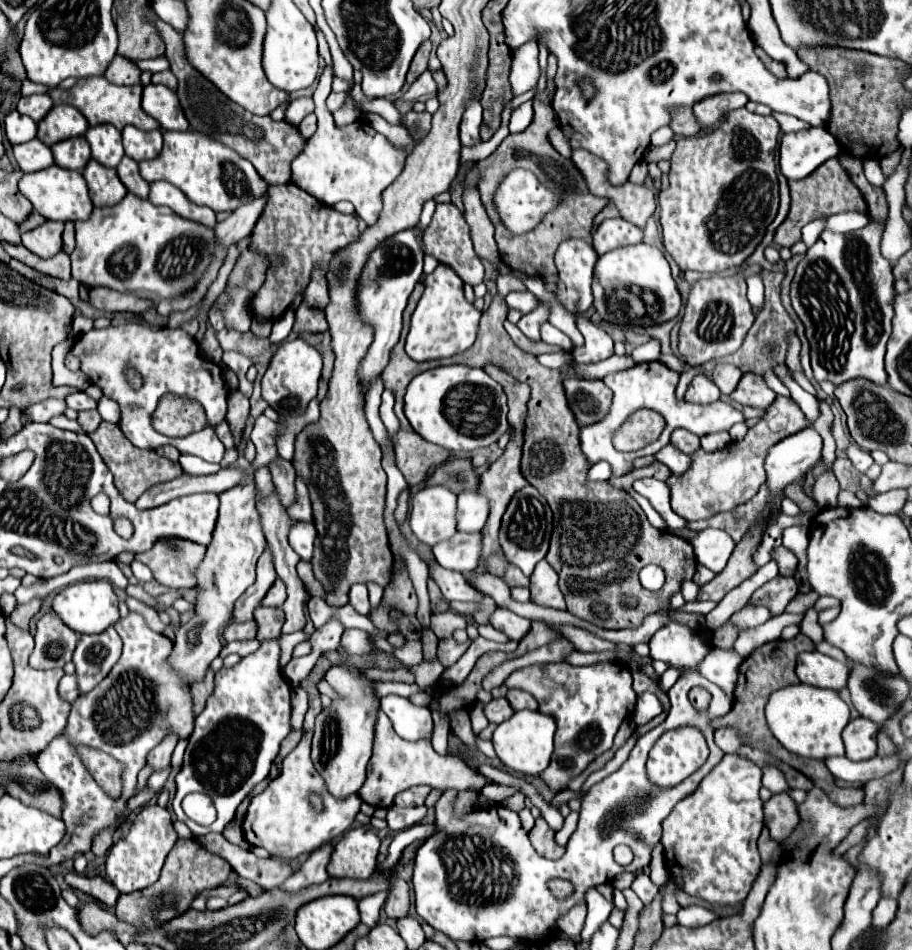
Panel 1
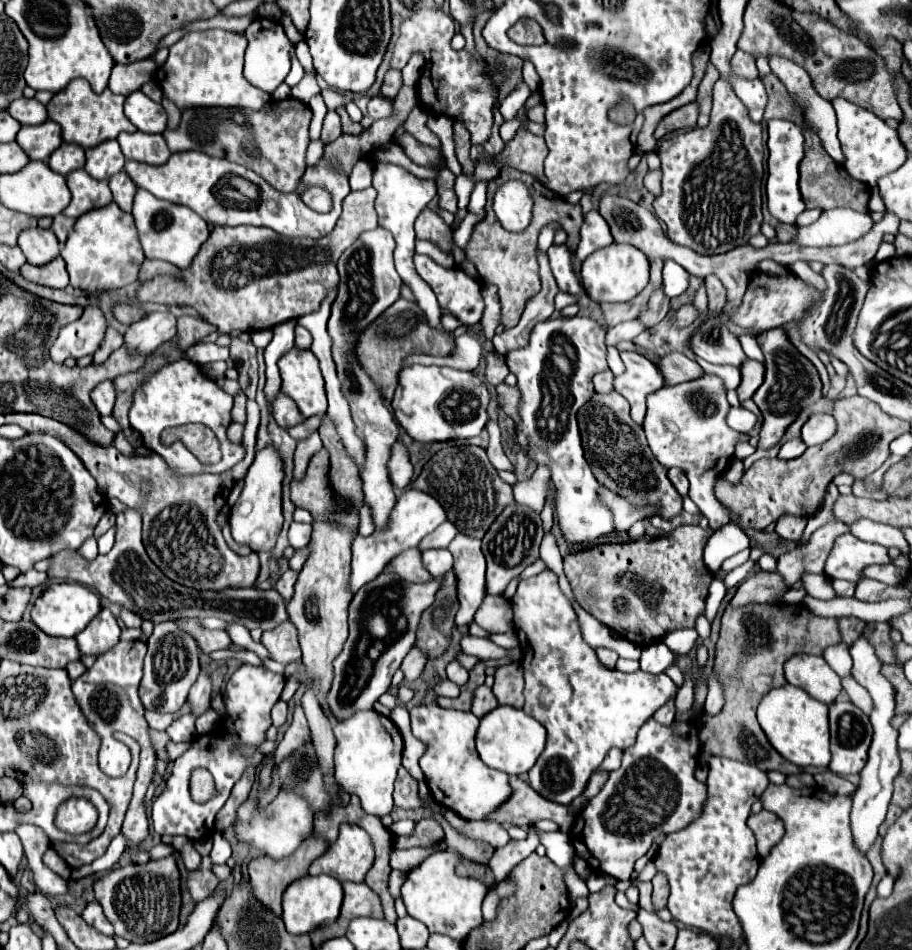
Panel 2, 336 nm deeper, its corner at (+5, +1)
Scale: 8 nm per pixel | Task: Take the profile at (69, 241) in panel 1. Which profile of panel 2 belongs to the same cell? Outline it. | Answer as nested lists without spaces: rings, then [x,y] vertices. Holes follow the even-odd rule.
[[[59,214],[59,216],[53,218],[53,226],[51,226],[51,230],[53,230],[55,236],[59,238],[59,244],[61,244],[61,246],[65,244],[67,234],[69,234],[69,230],[73,228],[73,224],[75,224],[75,220],[73,220],[73,218],[65,218],[63,214]]]

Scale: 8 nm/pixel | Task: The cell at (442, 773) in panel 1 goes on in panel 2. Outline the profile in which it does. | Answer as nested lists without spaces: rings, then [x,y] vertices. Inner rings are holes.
[[[375,710],[357,712],[349,720],[333,726],[337,748],[335,748],[335,780],[349,794],[357,794],[365,812],[385,816],[393,810],[393,782],[401,766],[403,738],[397,726]]]

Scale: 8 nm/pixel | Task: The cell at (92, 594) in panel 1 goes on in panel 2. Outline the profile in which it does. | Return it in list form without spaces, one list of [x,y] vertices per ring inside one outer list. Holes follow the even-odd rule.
[[[51,582],[45,592],[35,600],[31,608],[31,620],[51,636],[75,636],[79,634],[101,610],[99,596],[77,582]]]

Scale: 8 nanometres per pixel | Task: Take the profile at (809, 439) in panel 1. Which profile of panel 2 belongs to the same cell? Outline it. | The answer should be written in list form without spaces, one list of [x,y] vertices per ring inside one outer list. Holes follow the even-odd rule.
[[[817,412],[817,414],[811,414],[809,420],[803,424],[801,438],[807,446],[817,446],[817,444],[823,444],[825,440],[829,440],[835,432],[837,432],[837,422],[835,422],[833,414]]]

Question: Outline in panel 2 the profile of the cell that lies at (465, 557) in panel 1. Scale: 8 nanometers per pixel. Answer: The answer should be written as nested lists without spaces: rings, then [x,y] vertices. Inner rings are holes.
[[[425,550],[423,566],[431,576],[443,578],[453,568],[453,556],[449,550]]]

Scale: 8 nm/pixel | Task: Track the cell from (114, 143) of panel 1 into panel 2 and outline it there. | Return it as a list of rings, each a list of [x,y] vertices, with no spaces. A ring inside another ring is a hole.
[[[117,140],[101,142],[99,146],[87,148],[85,152],[87,152],[85,170],[87,170],[89,176],[93,176],[95,180],[109,180],[111,176],[115,176],[117,172],[123,170],[125,156],[123,156]]]

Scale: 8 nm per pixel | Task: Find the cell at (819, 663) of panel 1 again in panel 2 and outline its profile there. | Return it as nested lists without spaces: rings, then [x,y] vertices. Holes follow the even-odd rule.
[[[797,654],[785,664],[785,678],[789,684],[803,688],[819,702],[831,704],[841,692],[841,678],[829,668],[823,656]]]

